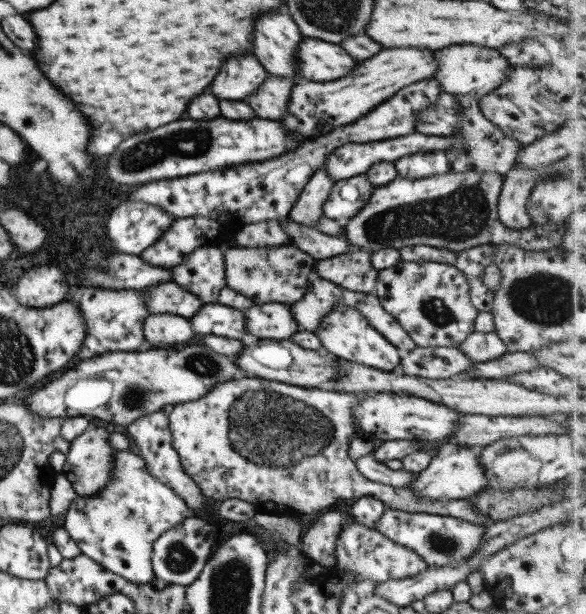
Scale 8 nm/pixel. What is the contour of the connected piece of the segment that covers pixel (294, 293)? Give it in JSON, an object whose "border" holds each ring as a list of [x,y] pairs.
{"border":[[[295,244],[266,246],[266,248],[240,248],[230,246],[225,250],[226,292],[232,290],[250,298],[252,304],[271,302],[292,305],[302,300],[308,288],[308,274],[316,260]]]}

